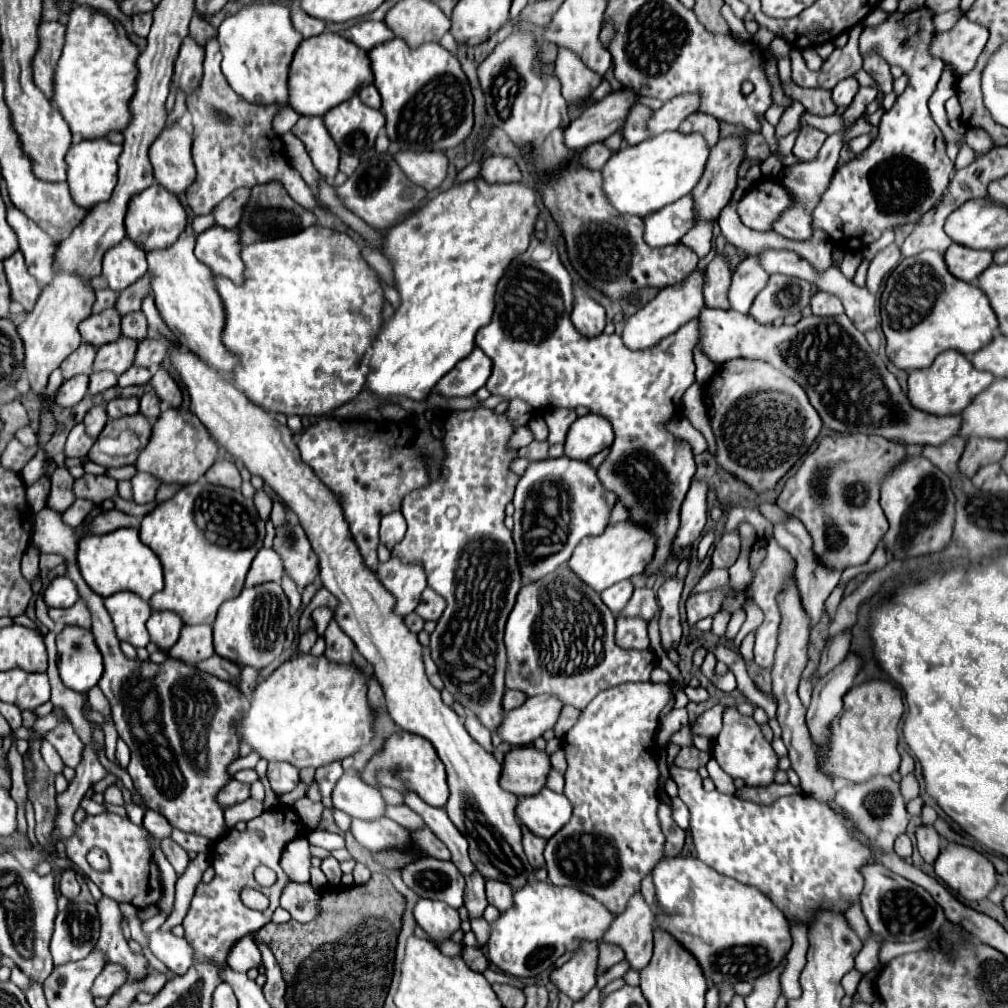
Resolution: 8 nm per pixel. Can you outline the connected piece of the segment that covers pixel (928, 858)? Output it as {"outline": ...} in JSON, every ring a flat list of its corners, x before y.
{"outline":[[917,826,915,830,917,836,917,850,921,852,921,856,925,858,925,862,933,864,935,858,939,856,939,848,941,848,941,836,937,834,937,830,933,826]]}

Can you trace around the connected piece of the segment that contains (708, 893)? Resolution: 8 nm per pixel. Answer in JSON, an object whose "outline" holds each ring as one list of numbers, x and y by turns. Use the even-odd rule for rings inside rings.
{"outline":[[699,858,661,860,653,870,657,902,665,914,657,914,657,926,673,932,697,958,709,982,753,982,779,968,791,948,789,920,769,898,733,878,721,876]]}

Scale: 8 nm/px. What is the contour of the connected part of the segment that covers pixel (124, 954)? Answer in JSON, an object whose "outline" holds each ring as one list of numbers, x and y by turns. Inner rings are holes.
{"outline":[[103,896,97,902,97,910,101,916,101,938,97,942,97,950,101,950,109,962,115,964,123,964,131,978,141,980,147,974,147,958,143,954,133,954,127,946,127,940,123,938,123,914,119,910,119,904,109,898]]}

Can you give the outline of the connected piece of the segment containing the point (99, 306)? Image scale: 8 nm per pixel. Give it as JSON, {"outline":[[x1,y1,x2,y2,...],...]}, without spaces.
{"outline":[[109,288,97,290,97,300,93,304,93,312,97,314,97,312,101,312,105,308,113,308,115,302,117,302,117,292,115,290,109,290]]}

